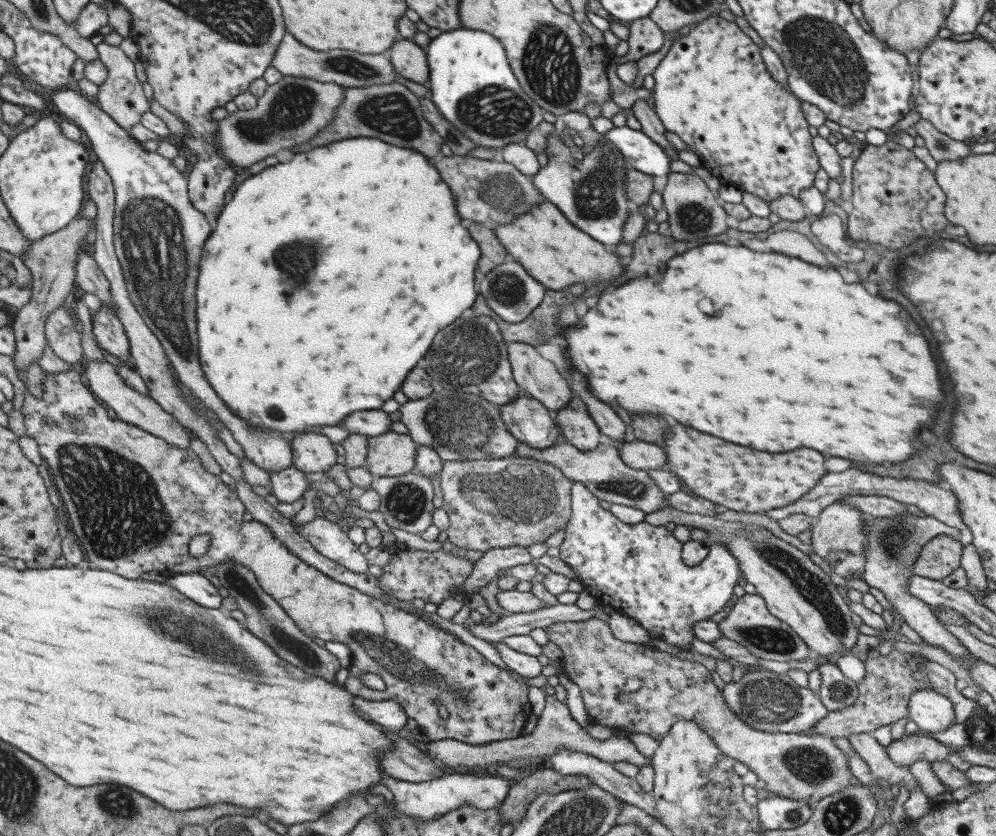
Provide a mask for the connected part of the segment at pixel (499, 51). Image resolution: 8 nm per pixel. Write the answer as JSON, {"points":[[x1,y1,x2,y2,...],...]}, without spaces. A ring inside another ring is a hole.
{"points":[[463,28,443,31,430,39,425,54,431,102,447,122,463,130,476,146,495,149,509,143,523,143,527,133,542,120,544,111,519,88,501,44,491,34],[497,126,505,126,509,132,499,132]]}

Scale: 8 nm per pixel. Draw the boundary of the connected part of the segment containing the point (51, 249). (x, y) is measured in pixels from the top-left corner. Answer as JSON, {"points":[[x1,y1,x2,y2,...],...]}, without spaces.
{"points":[[82,217,76,219,67,226,67,229,34,241,30,252,21,257,34,276,34,291,33,303,19,309,12,326,17,338,17,352,12,359,19,376,26,372,27,366,31,366,45,352,45,346,48,345,46,324,50,314,62,306,71,292,75,292,77,260,79,260,81,248,86,245,85,237,89,234,91,225,95,225,95,220]]}

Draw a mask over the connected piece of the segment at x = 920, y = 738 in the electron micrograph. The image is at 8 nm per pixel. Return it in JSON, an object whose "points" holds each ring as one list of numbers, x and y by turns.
{"points":[[916,733,904,735,899,740,892,741,883,748,889,761,897,766,911,766,913,762,924,760,927,762,944,760,949,754,959,752,937,742,927,734]]}

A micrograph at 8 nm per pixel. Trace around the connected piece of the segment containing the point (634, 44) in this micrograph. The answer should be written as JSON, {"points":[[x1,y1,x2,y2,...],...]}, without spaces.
{"points":[[647,16,626,24,628,27,627,44,629,50,617,57,615,64,637,61,641,56,654,53,663,46,663,31]]}

